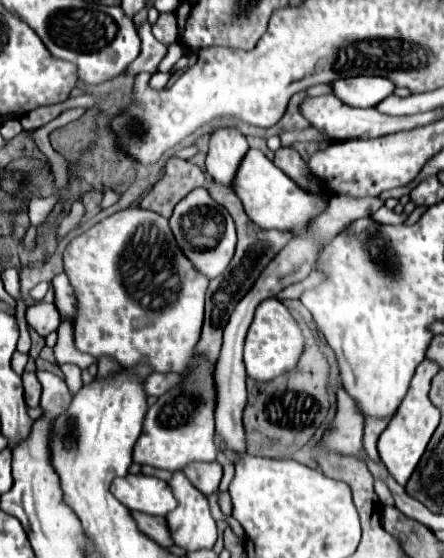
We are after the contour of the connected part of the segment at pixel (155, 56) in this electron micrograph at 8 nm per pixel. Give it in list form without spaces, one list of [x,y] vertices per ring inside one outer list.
[[[145,20],[143,24],[139,24],[139,38],[141,38],[141,54],[139,54],[137,60],[133,60],[133,62],[127,66],[127,70],[125,70],[127,76],[135,76],[135,74],[139,74],[141,70],[143,70],[143,72],[149,72],[149,74],[155,74],[159,62],[163,60],[163,56],[165,56],[165,52],[167,52],[167,46],[159,44],[159,42],[153,38],[151,26],[149,26],[147,20]]]

